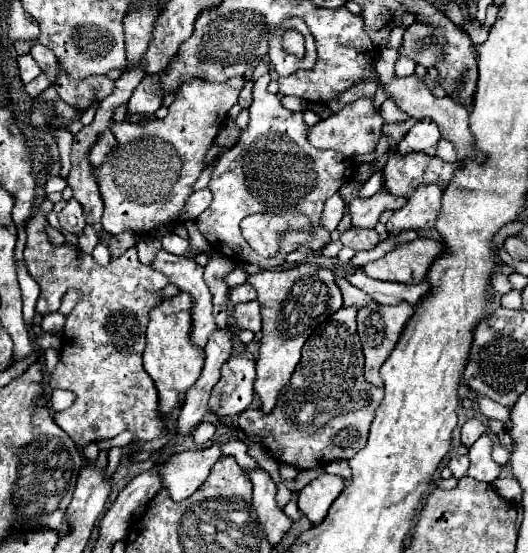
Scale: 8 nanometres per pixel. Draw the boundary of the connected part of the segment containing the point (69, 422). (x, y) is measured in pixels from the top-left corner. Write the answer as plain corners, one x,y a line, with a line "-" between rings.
36,210
34,218
26,224
26,248
24,248
24,260
28,266
30,276
40,284
40,298
36,304
36,312
50,314
56,312
60,306
60,300
68,288
78,288
84,296
78,302
78,306
70,312
70,318
64,326
64,338
62,338
62,354
60,362
50,376
52,388
72,390
76,394
76,400
70,408
54,414
54,422
78,444
86,446
90,442
110,440
118,436
124,430
132,430
136,434
134,442
148,442
154,438
160,438
164,434
164,422
158,414
158,392
154,388
152,378
142,366
142,354
146,348
146,326
148,326
148,312
156,308
162,302
160,290
169,283
168,277
152,267
144,266
138,260
136,246
120,254
112,256
108,266
98,266
96,260
90,254
80,252
78,246
62,244
52,246
48,232
46,232
48,218
42,210

